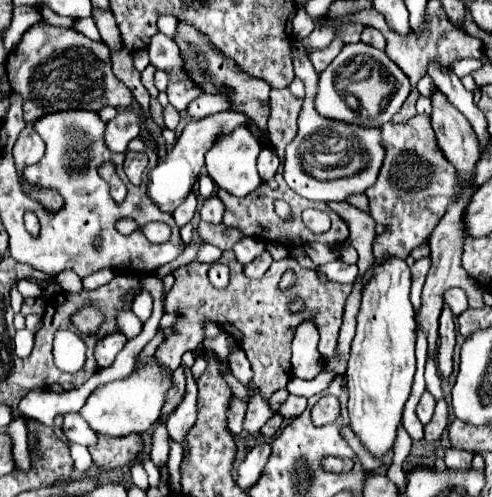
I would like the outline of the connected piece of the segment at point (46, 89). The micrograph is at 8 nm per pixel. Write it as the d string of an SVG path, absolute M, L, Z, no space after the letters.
M43 20L31 26L9 52L5 70L11 88L23 98L25 122L29 126L41 116L61 110L99 112L103 106L125 110L133 102L131 90L111 72L111 54L105 44L89 40L71 28L49 26Z

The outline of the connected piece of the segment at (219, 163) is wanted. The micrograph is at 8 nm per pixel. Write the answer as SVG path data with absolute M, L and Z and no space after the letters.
M249 124L237 126L233 132L219 136L215 140L215 144L205 154L205 166L207 166L207 172L209 172L211 180L219 188L227 190L229 194L233 194L237 198L247 196L249 192L253 192L261 184L261 178L259 178L257 166L255 166L261 148L263 146L259 144L259 140L255 138L255 134L251 132L251 126Z

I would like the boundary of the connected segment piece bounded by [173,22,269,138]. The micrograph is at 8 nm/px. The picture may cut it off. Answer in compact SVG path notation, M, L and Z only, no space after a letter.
M179 22L177 26L177 34L173 38L181 50L181 58L185 60L185 66L187 66L187 74L189 78L195 82L195 86L199 86L203 92L207 94L221 94L223 88L231 88L233 94L229 96L229 102L231 102L231 108L229 110L235 110L235 112L243 112L245 116L257 120L257 128L261 130L263 136L269 138L269 132L267 132L267 118L269 118L269 84L261 78L251 78L249 74L245 74L237 62L233 62L231 58L227 58L225 54L221 54L213 44L211 40L201 34L199 30L195 30L191 24L187 22Z

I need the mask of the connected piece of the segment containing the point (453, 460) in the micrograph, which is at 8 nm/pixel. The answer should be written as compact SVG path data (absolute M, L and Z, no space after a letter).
M447 448L447 452L445 452L445 466L449 470L469 470L471 460L473 460L473 454L465 452L465 450Z

